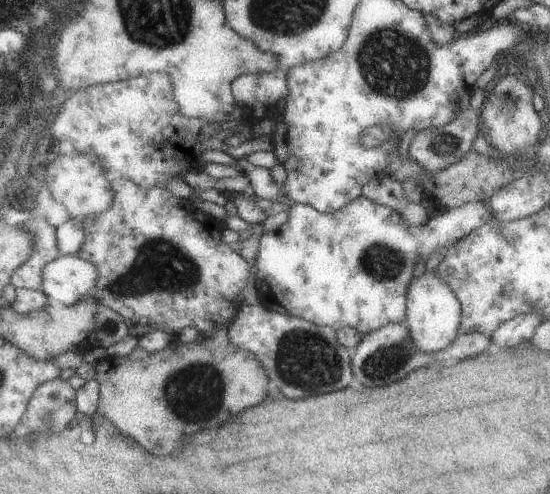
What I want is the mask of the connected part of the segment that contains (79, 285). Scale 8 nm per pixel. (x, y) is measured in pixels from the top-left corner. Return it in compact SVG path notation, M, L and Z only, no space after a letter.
M59 255L43 266L38 290L51 303L72 305L88 296L97 275L90 262L75 255Z

